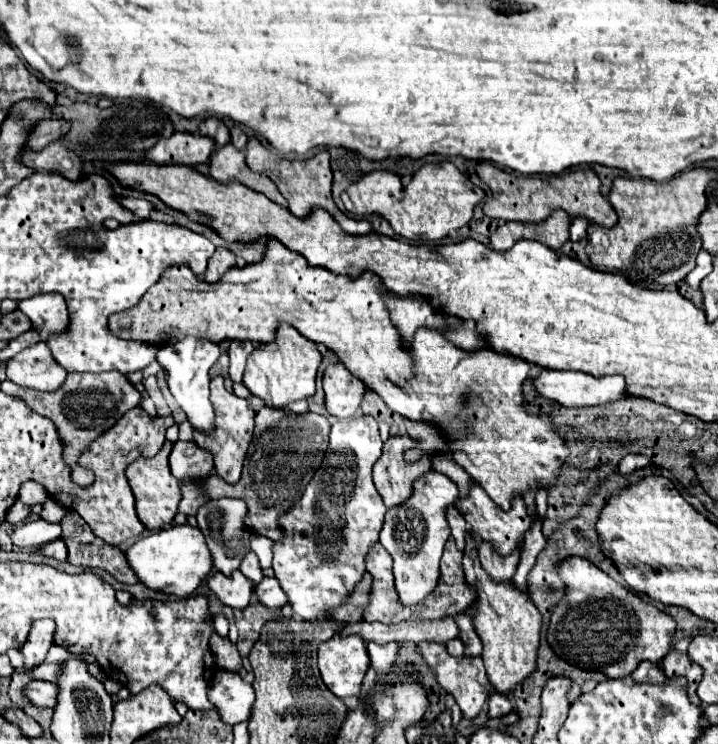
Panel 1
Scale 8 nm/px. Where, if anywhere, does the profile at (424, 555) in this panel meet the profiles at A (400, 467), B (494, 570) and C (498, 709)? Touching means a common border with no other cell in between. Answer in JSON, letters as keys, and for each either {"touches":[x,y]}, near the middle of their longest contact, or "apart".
{"A":{"touches":[413,490]},"B":"apart","C":"apart"}

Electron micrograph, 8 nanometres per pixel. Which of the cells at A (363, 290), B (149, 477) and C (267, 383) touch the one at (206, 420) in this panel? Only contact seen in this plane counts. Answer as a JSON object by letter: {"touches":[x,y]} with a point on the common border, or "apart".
{"A":{"touches":[191,336]},"B":"apart","C":"apart"}

